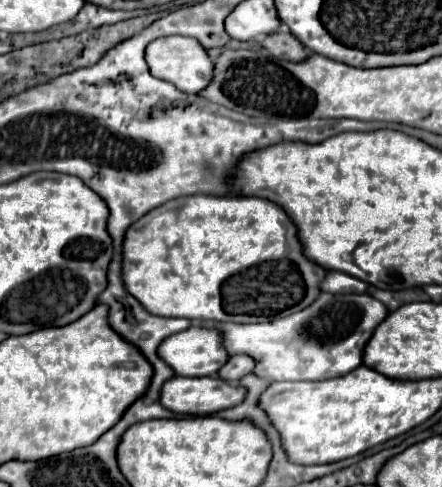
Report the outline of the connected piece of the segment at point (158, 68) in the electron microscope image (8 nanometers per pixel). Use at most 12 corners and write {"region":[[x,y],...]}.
{"region":[[160,37],[146,47],[154,77],[196,95],[210,57],[192,37]]}

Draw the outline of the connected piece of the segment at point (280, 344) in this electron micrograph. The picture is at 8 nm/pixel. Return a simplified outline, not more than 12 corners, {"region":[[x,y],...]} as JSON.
{"region":[[320,297],[268,323],[214,323],[228,355],[268,381],[362,365],[386,307]]}

